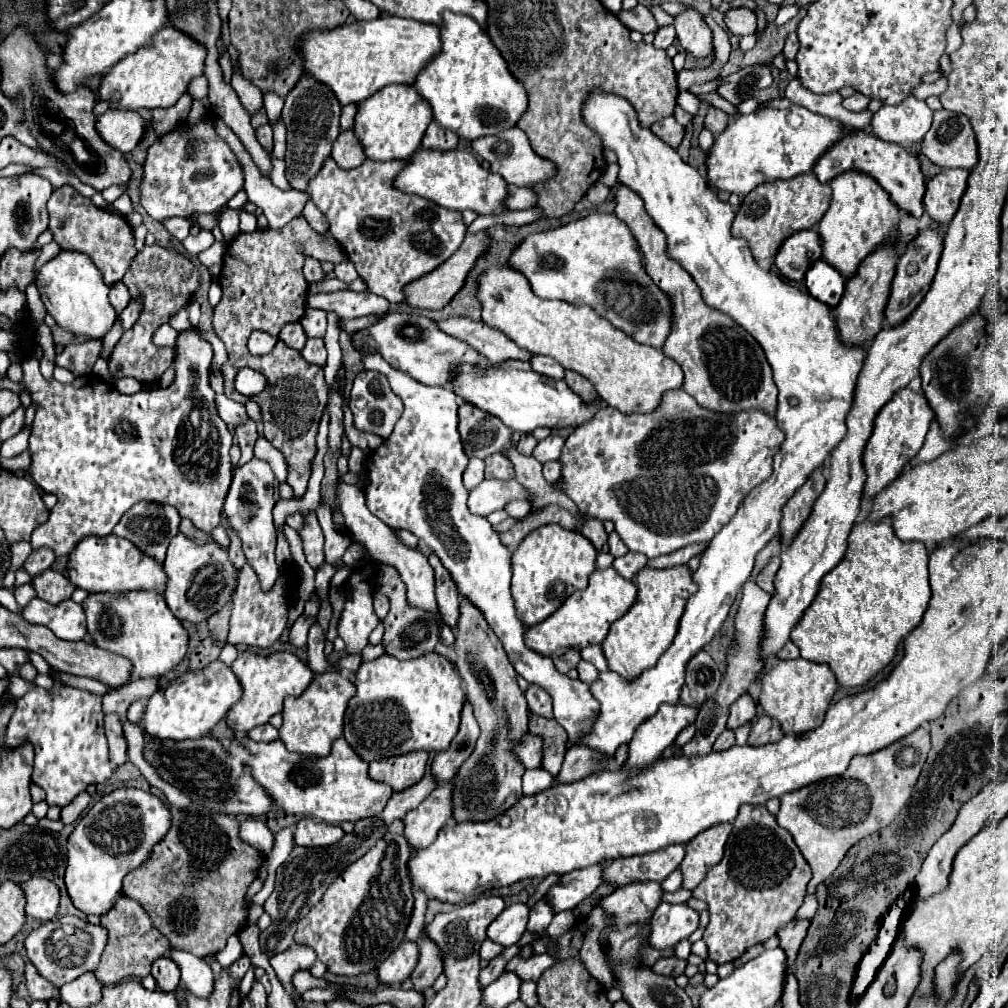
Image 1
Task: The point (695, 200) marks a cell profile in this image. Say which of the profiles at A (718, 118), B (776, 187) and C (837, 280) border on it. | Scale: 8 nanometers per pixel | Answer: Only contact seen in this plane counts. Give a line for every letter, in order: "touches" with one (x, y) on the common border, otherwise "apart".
A: apart
B: touches (746, 242)
C: touches (820, 300)

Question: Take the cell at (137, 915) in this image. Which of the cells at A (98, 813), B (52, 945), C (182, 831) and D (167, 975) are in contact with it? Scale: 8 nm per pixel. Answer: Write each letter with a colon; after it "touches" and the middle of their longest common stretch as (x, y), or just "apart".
A: touches (112, 905)
B: touches (105, 946)
C: touches (149, 917)
D: touches (155, 960)

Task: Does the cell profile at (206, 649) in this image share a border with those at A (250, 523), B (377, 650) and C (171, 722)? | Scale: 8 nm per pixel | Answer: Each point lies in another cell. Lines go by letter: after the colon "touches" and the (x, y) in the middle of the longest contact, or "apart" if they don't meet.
A: apart
B: apart
C: touches (204, 666)

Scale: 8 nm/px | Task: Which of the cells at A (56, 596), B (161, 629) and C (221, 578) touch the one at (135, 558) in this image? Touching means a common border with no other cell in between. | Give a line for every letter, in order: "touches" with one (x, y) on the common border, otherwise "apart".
A: touches (71, 582)
B: touches (127, 592)
C: touches (166, 576)

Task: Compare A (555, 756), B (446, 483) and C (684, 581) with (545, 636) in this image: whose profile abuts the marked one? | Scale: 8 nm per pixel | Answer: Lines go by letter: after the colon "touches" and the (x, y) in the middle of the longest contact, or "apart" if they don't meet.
A: apart
B: touches (532, 649)
C: touches (625, 612)

